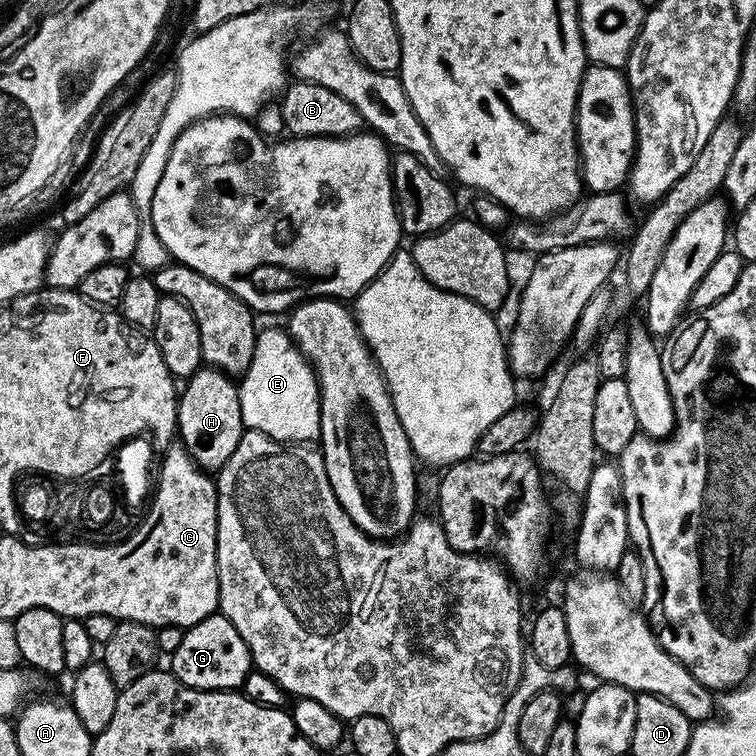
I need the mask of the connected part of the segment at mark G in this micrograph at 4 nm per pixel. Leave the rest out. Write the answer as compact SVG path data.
M207 616L185 631L178 650L170 653L170 671L188 688L201 688L207 692L227 692L243 689L244 679L253 671L252 655L242 642L242 634L224 616Z

